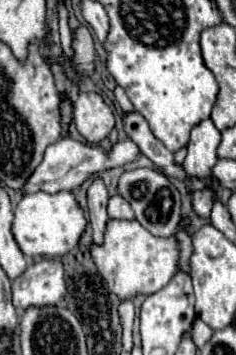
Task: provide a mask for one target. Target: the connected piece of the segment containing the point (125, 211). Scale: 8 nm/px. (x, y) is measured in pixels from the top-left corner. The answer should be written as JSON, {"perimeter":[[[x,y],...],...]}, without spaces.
{"perimeter":[[[115,194],[115,196],[109,198],[107,212],[109,212],[109,218],[127,218],[127,220],[133,218],[133,210],[131,210],[129,202],[121,194]]]}

